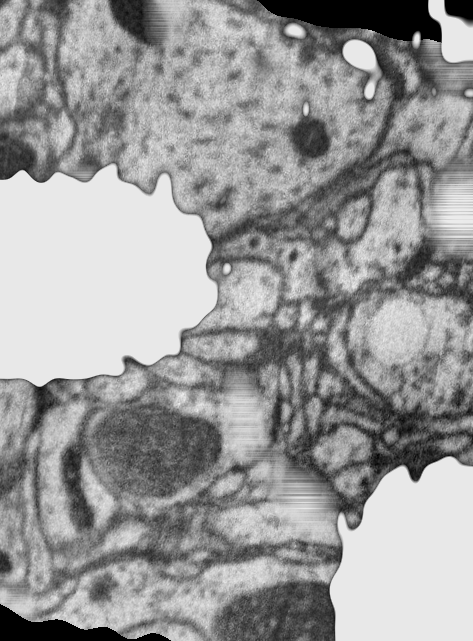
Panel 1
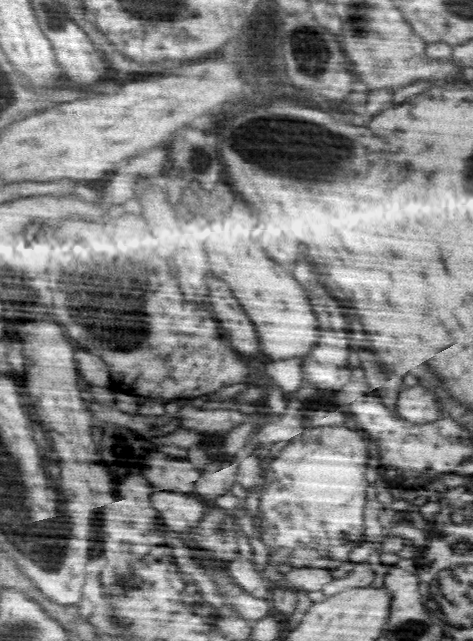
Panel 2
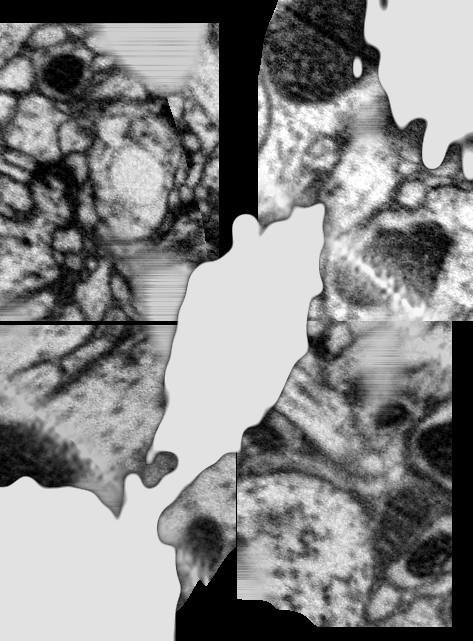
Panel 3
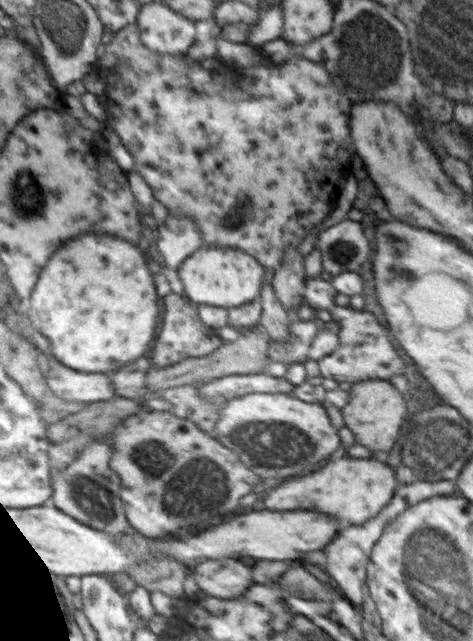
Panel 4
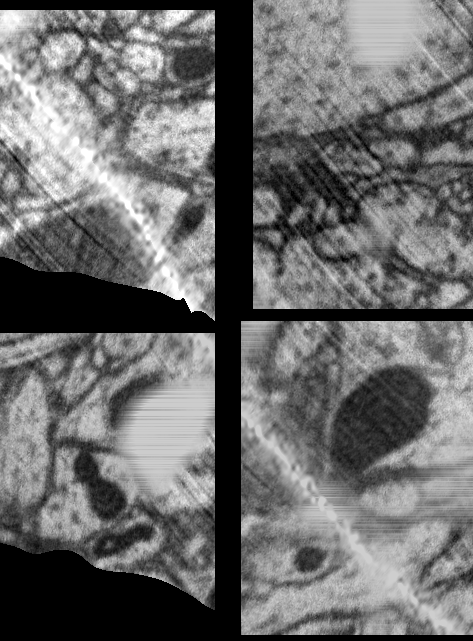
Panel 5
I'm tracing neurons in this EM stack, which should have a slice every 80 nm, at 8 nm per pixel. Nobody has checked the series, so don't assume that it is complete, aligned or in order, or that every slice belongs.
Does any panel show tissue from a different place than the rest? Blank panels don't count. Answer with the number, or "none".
4

